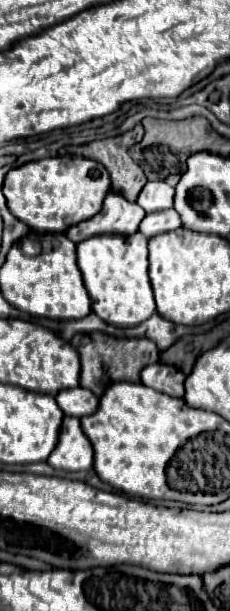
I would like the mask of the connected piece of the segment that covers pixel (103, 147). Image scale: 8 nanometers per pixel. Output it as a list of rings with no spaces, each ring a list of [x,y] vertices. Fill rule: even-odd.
[[[135,125],[131,131],[123,133],[123,135],[117,135],[117,137],[109,137],[109,139],[97,139],[97,141],[91,141],[87,145],[81,146],[65,146],[59,150],[59,155],[70,154],[72,156],[87,157],[87,159],[95,159],[99,161],[101,165],[105,165],[105,169],[109,171],[111,175],[111,191],[119,193],[119,195],[125,195],[125,199],[129,201],[135,201],[139,191],[143,189],[143,185],[147,183],[141,167],[131,159],[129,155],[129,147],[139,143],[143,137],[143,127],[141,125]]]

